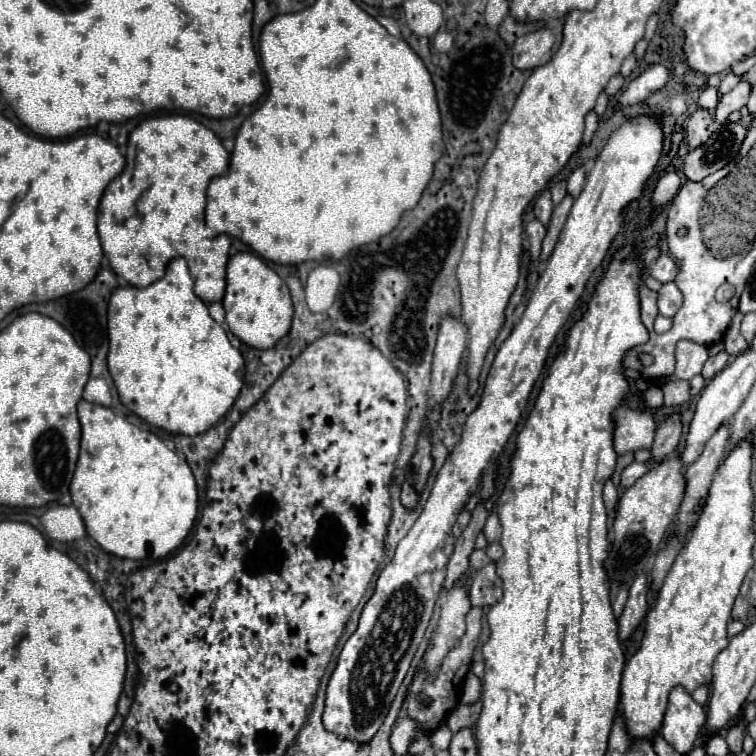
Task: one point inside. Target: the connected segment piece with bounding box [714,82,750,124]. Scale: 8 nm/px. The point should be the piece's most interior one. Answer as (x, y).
(735, 99)

